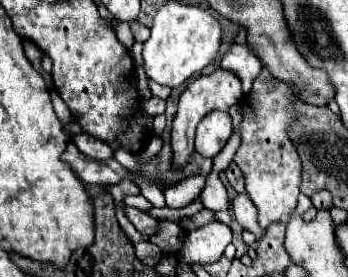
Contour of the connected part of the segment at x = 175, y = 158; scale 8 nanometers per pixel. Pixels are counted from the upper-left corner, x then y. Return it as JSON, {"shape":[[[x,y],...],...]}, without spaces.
{"shape":[[[216,69],[210,75],[202,75],[196,81],[192,81],[184,93],[180,95],[178,101],[178,111],[176,117],[172,121],[172,131],[170,131],[170,145],[172,145],[172,169],[182,169],[190,163],[190,157],[194,153],[194,133],[196,133],[196,125],[202,121],[202,117],[206,117],[208,113],[212,113],[212,109],[220,109],[226,111],[228,107],[232,107],[234,103],[238,103],[242,99],[242,91],[240,91],[240,79],[224,69]]]}

